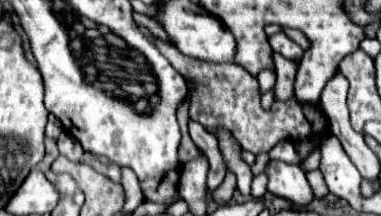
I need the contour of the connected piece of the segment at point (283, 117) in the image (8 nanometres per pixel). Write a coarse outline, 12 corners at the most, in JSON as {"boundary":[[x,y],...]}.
{"boundary":[[141,31],[193,87],[189,117],[227,127],[245,151],[329,133],[319,105],[261,107],[239,65],[185,57]]}

